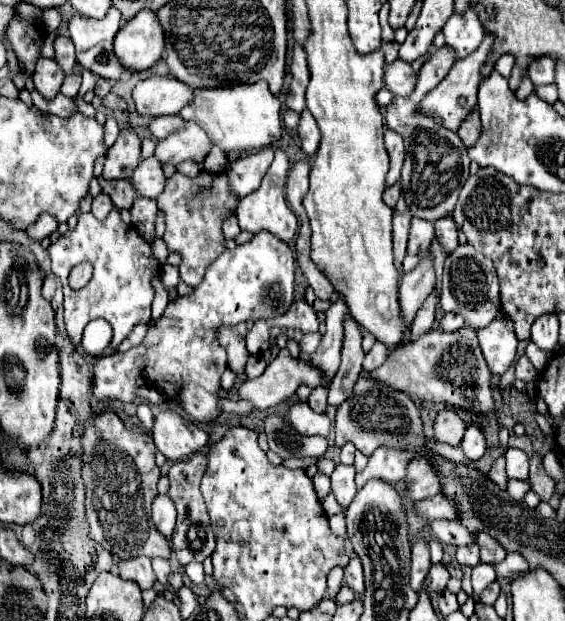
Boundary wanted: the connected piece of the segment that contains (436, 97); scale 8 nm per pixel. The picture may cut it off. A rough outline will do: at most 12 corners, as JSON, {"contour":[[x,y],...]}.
{"contour":[[492,36],[458,60],[418,110],[458,130],[476,106]]}

